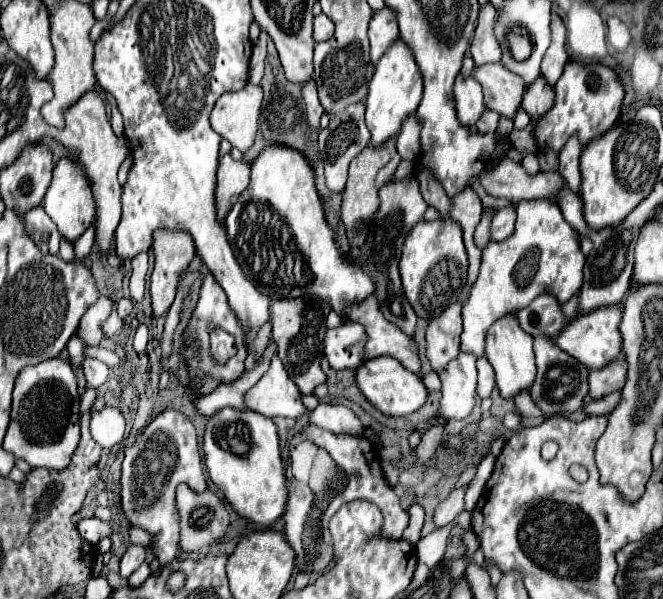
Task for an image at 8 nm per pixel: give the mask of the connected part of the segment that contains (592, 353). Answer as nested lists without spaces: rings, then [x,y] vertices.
[[[610,305],[610,307],[600,307],[588,315],[582,315],[574,321],[570,321],[566,325],[566,329],[558,335],[556,345],[566,351],[568,355],[572,355],[574,359],[578,359],[580,363],[584,363],[588,369],[600,369],[604,365],[608,365],[610,361],[614,361],[620,351],[622,351],[622,337],[618,331],[622,319],[622,305]]]

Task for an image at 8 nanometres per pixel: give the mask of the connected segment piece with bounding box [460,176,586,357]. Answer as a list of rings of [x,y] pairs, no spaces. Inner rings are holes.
[[[477,176],[469,181],[469,187],[478,193],[484,207],[497,209],[508,205],[516,207],[516,231],[502,243],[490,241],[482,255],[480,275],[470,291],[468,301],[462,307],[464,333],[462,333],[462,351],[474,353],[476,357],[484,357],[486,347],[486,331],[490,325],[508,315],[524,309],[542,293],[554,295],[560,303],[566,303],[572,295],[578,293],[582,285],[582,267],[586,257],[580,251],[580,243],[576,231],[570,229],[556,201],[550,199],[532,199],[512,203],[508,199],[498,199],[485,192],[478,183]]]

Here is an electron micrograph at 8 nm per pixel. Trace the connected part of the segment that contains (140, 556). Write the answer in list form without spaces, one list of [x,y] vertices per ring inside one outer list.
[[[142,545],[128,547],[128,551],[124,553],[124,557],[120,561],[120,575],[124,579],[128,579],[144,563],[144,555],[146,555],[146,549]]]

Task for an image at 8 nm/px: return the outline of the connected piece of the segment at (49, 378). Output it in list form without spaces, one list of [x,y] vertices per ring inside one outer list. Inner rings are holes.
[[[60,357],[26,365],[14,385],[10,425],[4,437],[4,449],[18,459],[26,459],[32,467],[64,469],[80,441],[80,419],[78,419],[78,381],[72,365]],[[40,447],[40,449],[28,449]]]

